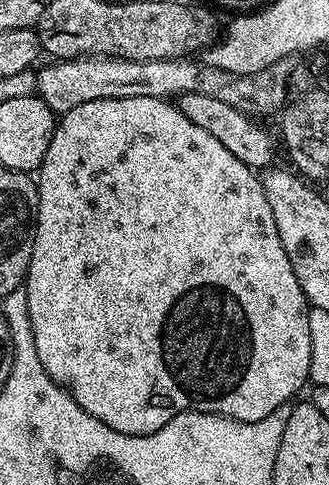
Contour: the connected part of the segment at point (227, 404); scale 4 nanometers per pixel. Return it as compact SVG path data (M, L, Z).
M135 96L134 98L108 98L107 100L87 100L87 104L79 104L79 108L71 108L66 114L56 119L54 135L51 144L47 147L47 156L43 160L37 184L37 231L33 241L33 251L29 261L29 270L25 274L23 289L27 296L27 312L31 320L31 332L35 336L35 352L39 356L43 368L47 368L47 376L69 393L70 396L83 408L83 412L91 412L95 420L103 420L107 428L115 428L115 432L123 432L131 436L143 436L154 434L167 420L175 415L182 414L184 410L198 410L204 414L218 414L224 418L233 418L235 422L261 422L263 416L271 416L275 408L292 403L298 397L301 389L306 389L310 381L309 369L311 368L311 328L309 327L310 307L305 301L305 293L295 276L293 259L283 248L283 240L279 240L279 232L275 228L275 216L271 216L271 204L267 204L267 196L263 192L263 184L260 177L243 160L231 156L211 132L199 128L183 116L183 112L177 109L172 101L163 98L148 98L147 96Z

